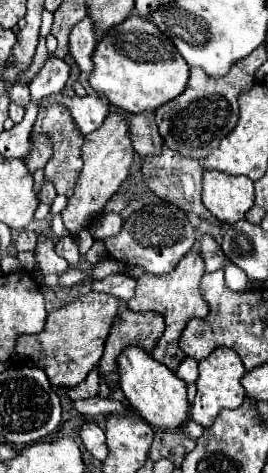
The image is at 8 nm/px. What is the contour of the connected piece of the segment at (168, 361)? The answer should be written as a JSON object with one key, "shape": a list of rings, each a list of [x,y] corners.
{"shape":[[[198,248],[190,250],[190,254],[186,254],[182,258],[182,262],[170,272],[170,274],[164,274],[164,276],[154,276],[154,274],[144,274],[142,278],[138,278],[136,282],[136,294],[134,298],[128,300],[128,308],[134,310],[134,312],[148,312],[148,310],[154,310],[154,312],[160,312],[164,318],[166,318],[166,330],[164,334],[160,336],[154,352],[152,352],[152,358],[162,362],[168,370],[176,372],[178,364],[184,360],[184,354],[182,350],[178,348],[178,338],[186,326],[186,322],[190,318],[206,318],[208,314],[208,302],[202,298],[200,294],[200,278],[204,276],[204,260],[198,252]]]}

